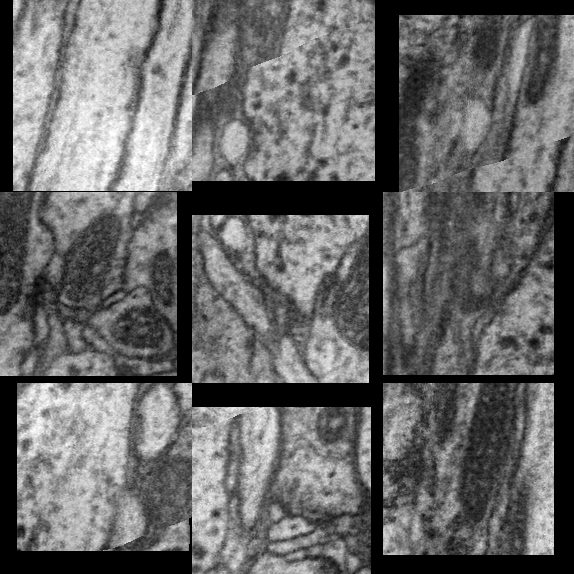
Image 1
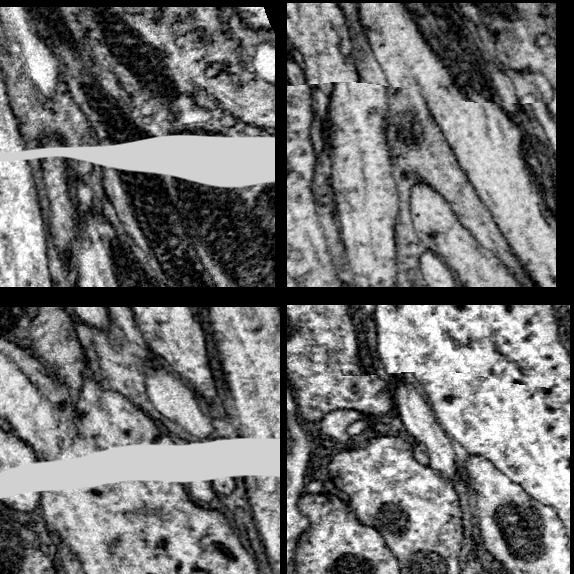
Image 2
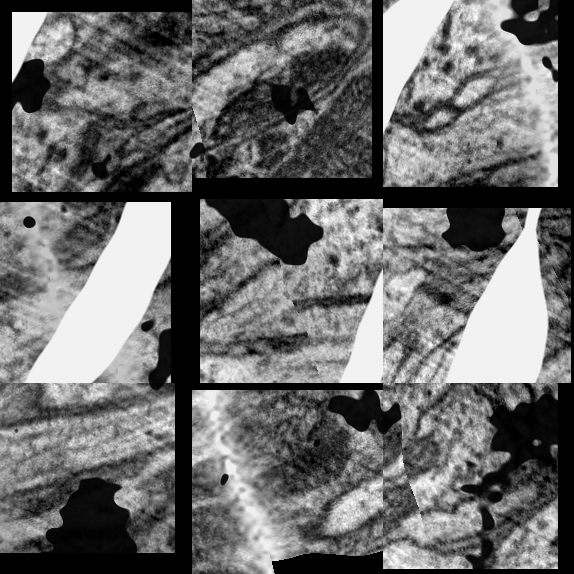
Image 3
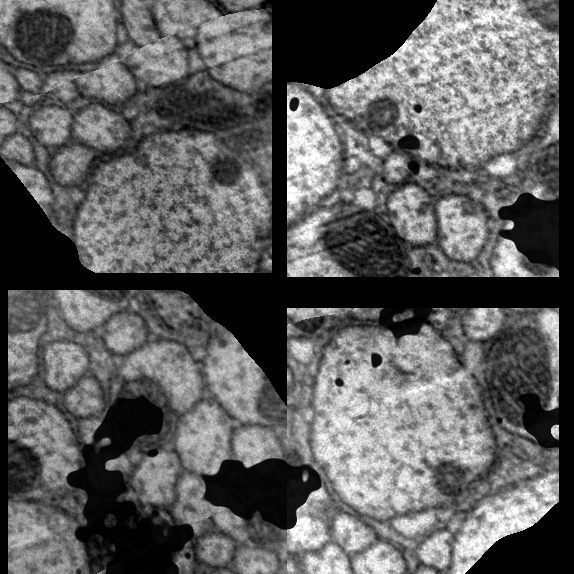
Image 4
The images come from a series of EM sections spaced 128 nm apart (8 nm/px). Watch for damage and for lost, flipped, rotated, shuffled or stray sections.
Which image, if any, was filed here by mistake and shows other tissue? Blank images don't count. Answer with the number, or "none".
4

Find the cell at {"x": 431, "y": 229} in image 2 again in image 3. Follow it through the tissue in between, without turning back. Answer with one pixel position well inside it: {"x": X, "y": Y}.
{"x": 388, "y": 360}

